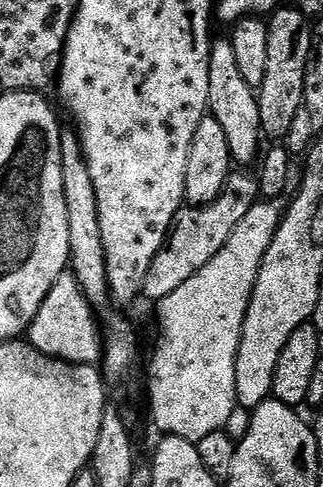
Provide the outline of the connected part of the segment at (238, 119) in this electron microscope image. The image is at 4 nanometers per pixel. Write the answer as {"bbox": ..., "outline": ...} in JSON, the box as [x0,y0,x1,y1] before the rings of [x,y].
{"bbox":[207,40,264,167],"outline":[[[212,40],[209,55],[209,99],[207,100],[209,116],[221,123],[225,136],[229,139],[231,160],[236,166],[251,167],[260,160],[259,141],[264,140],[261,127],[261,107],[256,90],[245,83],[241,70],[237,67],[237,58],[233,55],[230,40]]]}

